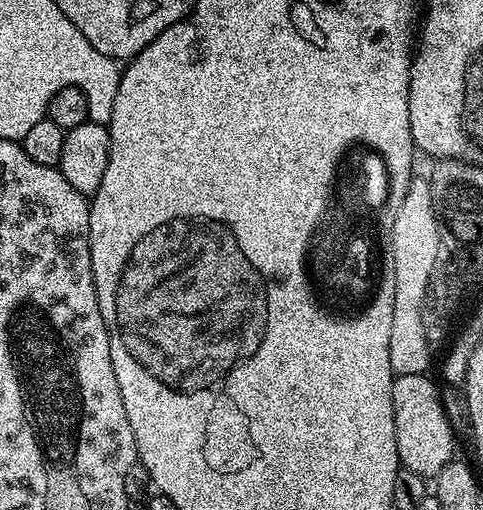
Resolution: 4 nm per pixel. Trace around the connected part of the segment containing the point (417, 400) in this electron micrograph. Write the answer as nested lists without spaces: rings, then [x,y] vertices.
[[[427,374],[397,375],[392,387],[392,407],[396,423],[396,451],[398,464],[427,479],[437,477],[439,471],[455,460],[454,434],[456,429],[445,415],[439,386],[430,382]]]

